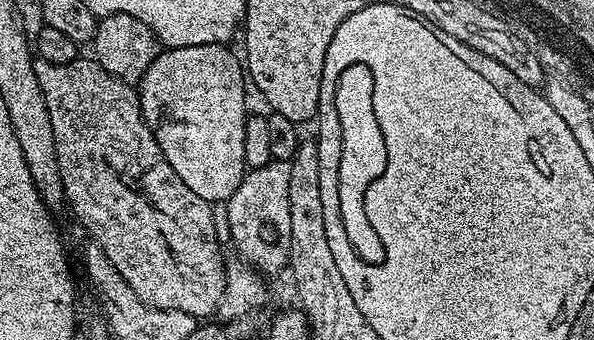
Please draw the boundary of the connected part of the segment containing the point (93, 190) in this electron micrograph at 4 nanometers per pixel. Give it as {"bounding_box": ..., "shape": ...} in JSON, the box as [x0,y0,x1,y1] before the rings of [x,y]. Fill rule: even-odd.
{"bounding_box":[34,59,227,319],"shape":[[[40,59],[34,60],[35,79],[39,79],[39,87],[43,91],[43,99],[47,103],[47,115],[51,115],[51,131],[55,131],[55,155],[59,159],[59,175],[63,179],[63,191],[68,208],[73,208],[73,213],[77,216],[77,221],[85,225],[85,229],[90,233],[92,240],[115,263],[115,271],[127,279],[131,291],[143,299],[145,305],[150,305],[156,309],[170,309],[171,311],[183,311],[187,315],[204,319],[204,317],[213,317],[217,312],[217,304],[223,299],[225,294],[225,283],[227,280],[227,264],[221,258],[221,245],[217,242],[217,225],[213,222],[214,206],[208,201],[199,199],[179,175],[167,163],[155,135],[147,127],[147,123],[141,114],[141,95],[134,86],[123,83],[115,75],[103,71],[101,64],[95,59],[78,59],[60,65],[59,63],[47,63]]]}

